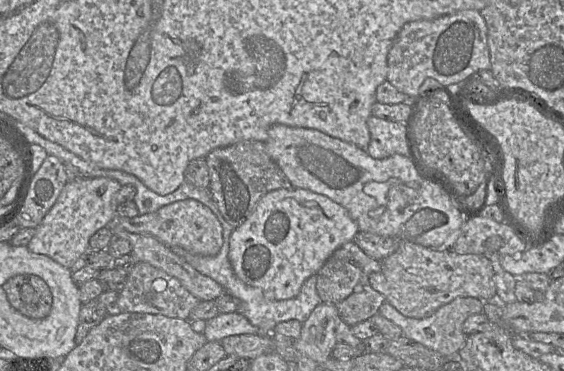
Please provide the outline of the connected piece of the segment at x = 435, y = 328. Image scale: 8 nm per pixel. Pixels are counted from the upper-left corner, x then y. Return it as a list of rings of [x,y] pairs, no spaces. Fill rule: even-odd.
[[[460,297],[438,308],[431,316],[416,319],[402,315],[388,302],[384,302],[378,314],[398,325],[403,336],[418,342],[442,355],[457,355],[464,346],[467,335],[462,330],[464,321],[471,315],[483,312],[484,301],[473,297]]]

